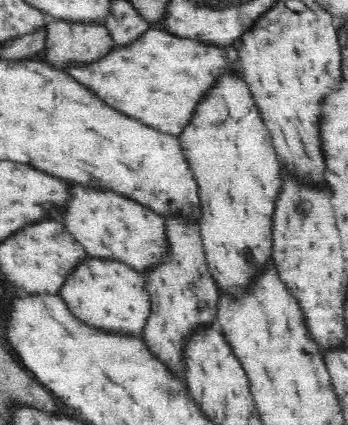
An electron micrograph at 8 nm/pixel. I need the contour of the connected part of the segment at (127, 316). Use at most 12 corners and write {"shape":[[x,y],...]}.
{"shape":[[90,260],[60,298],[84,326],[140,338],[146,278]]}

